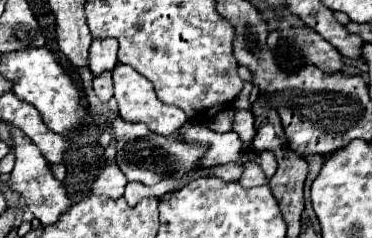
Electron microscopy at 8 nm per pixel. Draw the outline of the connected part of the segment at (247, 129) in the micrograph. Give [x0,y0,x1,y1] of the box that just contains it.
[233,108,255,146]

